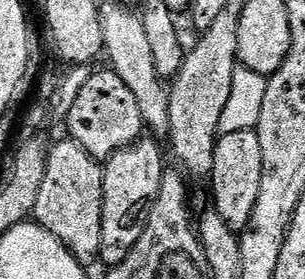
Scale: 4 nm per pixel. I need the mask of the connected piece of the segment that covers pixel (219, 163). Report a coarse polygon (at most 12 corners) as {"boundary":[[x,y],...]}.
{"boundary":[[261,138],[215,141],[213,207],[236,234],[257,206]]}

